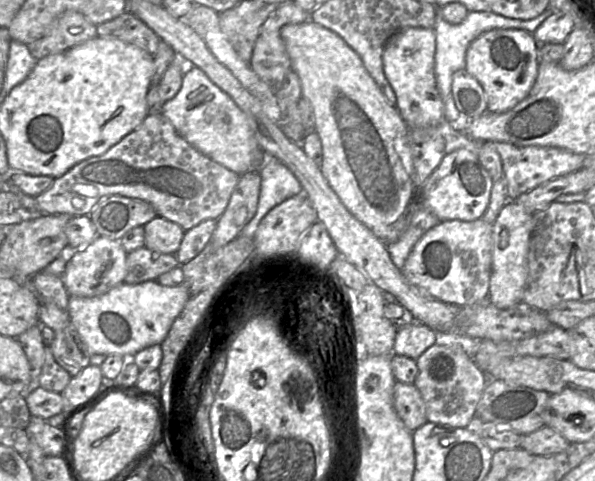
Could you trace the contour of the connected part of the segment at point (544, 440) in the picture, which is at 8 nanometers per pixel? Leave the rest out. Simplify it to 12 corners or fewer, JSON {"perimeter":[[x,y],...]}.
{"perimeter":[[544,426],[522,435],[520,448],[551,456],[569,444],[557,431]]}

